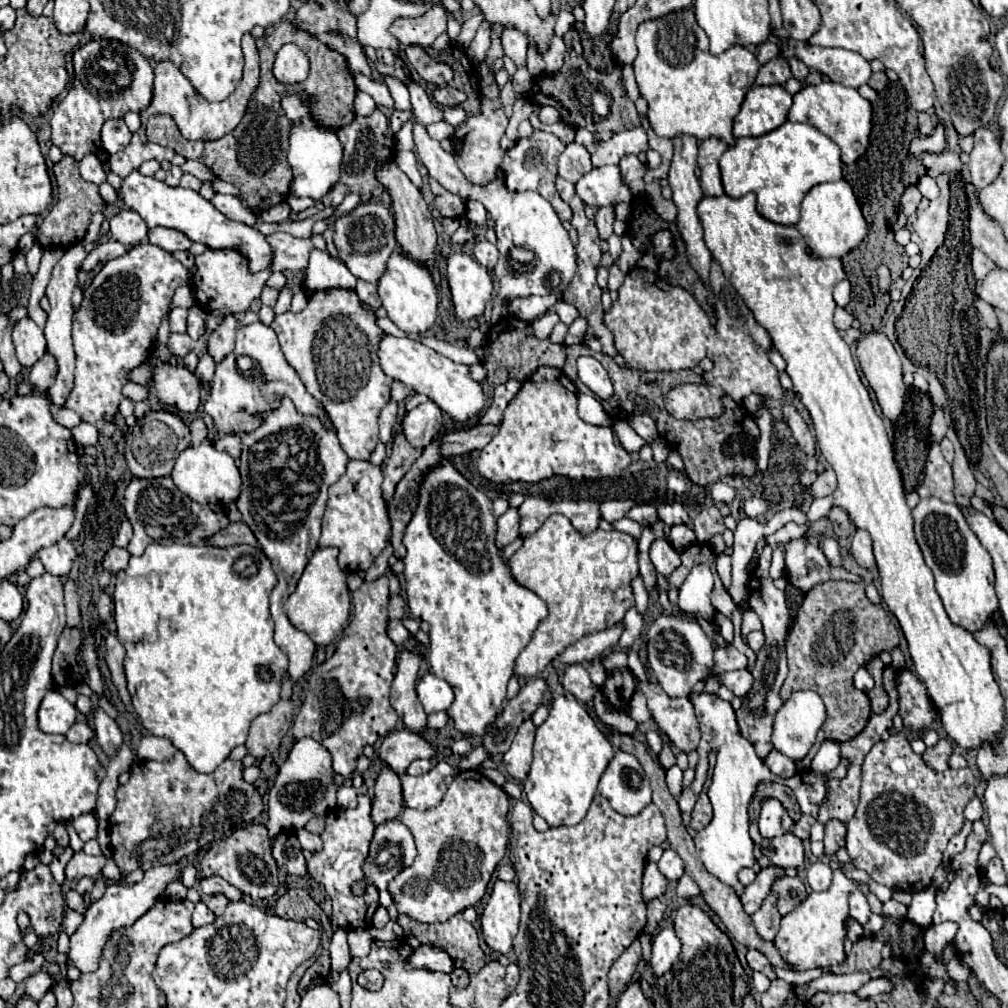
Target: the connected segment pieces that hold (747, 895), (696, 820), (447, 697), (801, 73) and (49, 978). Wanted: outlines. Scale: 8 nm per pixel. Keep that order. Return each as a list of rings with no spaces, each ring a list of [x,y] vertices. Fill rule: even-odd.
[[[770,866],[770,868],[764,868],[758,872],[756,880],[752,884],[748,884],[744,888],[744,894],[740,896],[742,904],[744,904],[744,910],[748,914],[754,914],[762,902],[766,900],[766,896],[770,894],[770,884],[776,880],[776,876],[796,876],[796,870],[782,870],[782,868],[776,868],[776,866]]]
[[[715,750],[710,752],[708,760],[709,770],[707,773],[707,780],[700,794],[700,798],[698,798],[696,806],[694,806],[694,810],[692,810],[692,820],[690,820],[690,826],[692,826],[694,830],[702,830],[702,828],[704,828],[704,826],[706,826],[706,824],[709,824],[710,820],[712,820],[712,805],[707,793],[711,784],[712,772],[716,763]]]
[[[424,674],[418,684],[416,684],[416,694],[426,710],[426,714],[432,714],[432,712],[440,712],[440,710],[448,710],[450,704],[454,702],[454,692],[452,692],[452,686],[434,676],[434,674]]]
[[[794,56],[788,60],[788,64],[790,64],[790,70],[792,70],[792,76],[794,76],[794,78],[798,78],[800,82],[804,82],[804,78],[806,78],[806,74],[808,74],[806,64],[804,64],[802,60],[794,58]]]
[[[36,972],[36,974],[32,974],[32,976],[26,980],[24,994],[26,994],[28,998],[32,998],[34,1002],[40,1002],[42,996],[54,988],[54,984],[56,984],[56,980],[54,980],[52,974],[48,974],[48,972]]]

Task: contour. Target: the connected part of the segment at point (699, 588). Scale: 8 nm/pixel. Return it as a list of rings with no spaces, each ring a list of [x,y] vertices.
[[[698,564],[690,570],[684,584],[680,586],[680,598],[678,606],[684,612],[694,612],[702,618],[706,618],[714,626],[714,606],[710,604],[710,592],[712,592],[712,572],[706,564]]]

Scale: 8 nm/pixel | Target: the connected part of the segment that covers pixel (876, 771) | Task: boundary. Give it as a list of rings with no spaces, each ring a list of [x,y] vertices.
[[[892,734],[888,740],[882,740],[882,742],[874,744],[872,750],[868,752],[864,764],[862,764],[860,804],[858,804],[858,808],[856,808],[854,820],[848,822],[848,834],[846,834],[846,850],[848,850],[850,858],[852,858],[854,866],[860,868],[860,870],[866,870],[878,884],[884,884],[884,886],[888,886],[888,888],[892,888],[892,890],[920,892],[920,890],[928,888],[928,886],[932,884],[932,874],[934,874],[934,870],[942,864],[942,854],[944,854],[944,850],[946,850],[950,838],[956,836],[956,834],[962,830],[962,824],[964,824],[964,806],[976,796],[974,788],[976,788],[976,778],[974,778],[974,774],[972,774],[970,768],[960,768],[960,770],[952,770],[952,768],[950,768],[950,770],[944,770],[944,772],[932,770],[930,766],[926,766],[924,758],[918,756],[918,754],[912,750],[912,746],[910,746],[910,742],[906,740],[904,734]]]

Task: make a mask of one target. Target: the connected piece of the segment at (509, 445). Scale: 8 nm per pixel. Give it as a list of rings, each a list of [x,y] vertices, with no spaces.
[[[540,366],[532,372],[524,382],[514,400],[504,410],[504,418],[498,434],[486,444],[478,458],[478,472],[490,482],[538,482],[550,476],[566,476],[572,480],[596,480],[596,478],[620,478],[622,470],[630,464],[630,454],[620,446],[612,428],[598,428],[586,424],[576,410],[576,386],[568,380],[568,376],[550,366]]]

